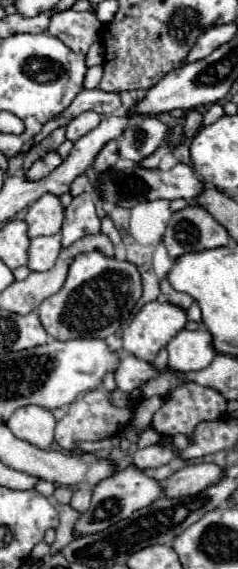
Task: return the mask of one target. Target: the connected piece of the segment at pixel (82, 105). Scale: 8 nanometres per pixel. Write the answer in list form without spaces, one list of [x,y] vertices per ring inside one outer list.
[[[84,89],[80,91],[74,101],[68,105],[68,109],[64,109],[58,117],[50,119],[42,131],[40,131],[40,139],[48,137],[54,129],[58,127],[66,127],[76,115],[84,113],[84,111],[96,111],[96,113],[102,113],[102,115],[108,115],[112,111],[116,111],[118,107],[122,105],[122,99],[120,99],[120,93],[114,93],[114,91],[102,91],[102,89]]]

